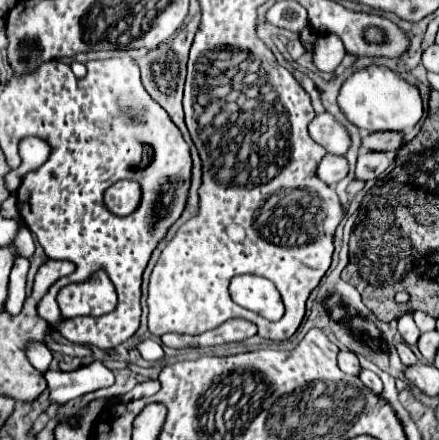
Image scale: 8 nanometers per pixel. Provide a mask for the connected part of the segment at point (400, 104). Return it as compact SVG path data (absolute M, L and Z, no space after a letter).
M377 64L359 68L343 82L339 92L339 106L343 108L347 120L351 120L365 132L377 130L409 132L423 118L423 100L419 88L403 80L397 70Z

